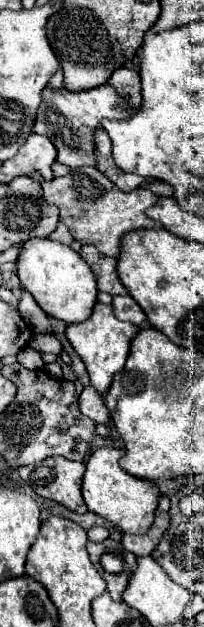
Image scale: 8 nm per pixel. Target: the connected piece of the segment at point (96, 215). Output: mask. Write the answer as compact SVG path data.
M78 167L68 175L58 177L54 181L44 181L40 173L32 173L44 189L44 199L60 209L60 221L70 229L76 241L92 243L106 257L118 257L122 249L122 237L130 231L138 229L160 229L158 221L152 221L146 215L146 209L152 207L160 197L150 189L136 189L130 193L118 191L118 187L96 167Z

